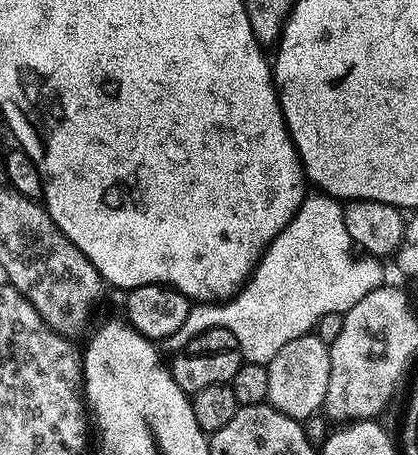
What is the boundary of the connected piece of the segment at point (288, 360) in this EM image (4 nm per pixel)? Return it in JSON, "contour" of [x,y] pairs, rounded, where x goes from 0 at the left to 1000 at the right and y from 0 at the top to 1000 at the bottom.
{"contour":[[[756,736],[713,738],[699,752],[682,754],[636,802],[644,824],[641,888],[713,925],[730,925],[770,897],[785,857],[789,760]]]}

